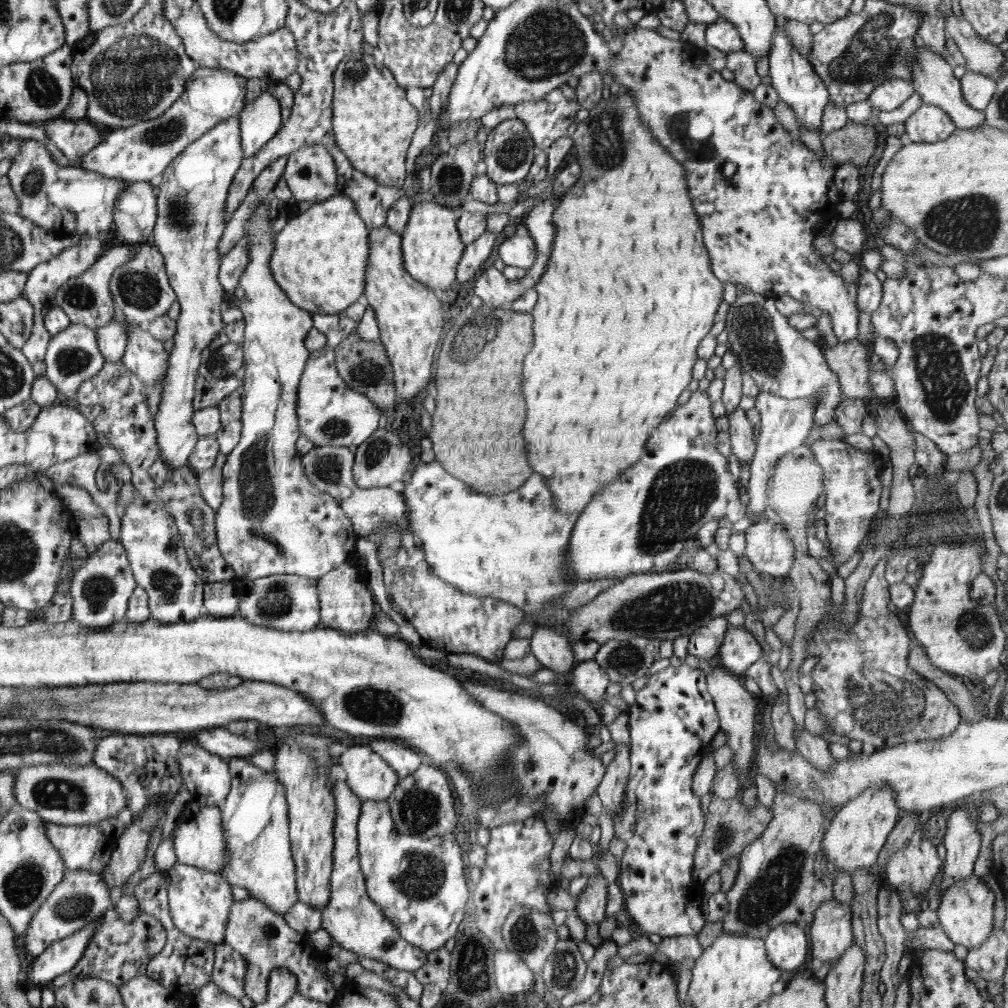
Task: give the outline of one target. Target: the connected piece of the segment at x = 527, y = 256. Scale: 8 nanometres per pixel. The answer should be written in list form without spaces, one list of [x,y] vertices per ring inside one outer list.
[[[514,234],[498,246],[498,256],[505,265],[528,271],[536,262],[537,249],[531,236]]]

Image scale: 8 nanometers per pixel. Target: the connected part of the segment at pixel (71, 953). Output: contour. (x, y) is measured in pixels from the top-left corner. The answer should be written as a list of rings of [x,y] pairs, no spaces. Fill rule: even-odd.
[[[103,916],[82,931],[75,932],[74,935],[68,936],[66,939],[52,943],[33,961],[30,972],[26,972],[28,980],[35,985],[50,985],[50,982],[56,976],[70,972],[76,966],[78,960],[82,958],[86,950],[85,946],[88,946],[90,937],[101,925],[102,919]]]

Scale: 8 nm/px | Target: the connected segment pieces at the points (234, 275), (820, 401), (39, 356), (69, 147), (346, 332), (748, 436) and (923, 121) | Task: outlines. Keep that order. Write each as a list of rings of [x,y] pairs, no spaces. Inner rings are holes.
[[[244,236],[238,241],[238,245],[224,255],[223,262],[220,263],[219,282],[224,289],[228,289],[228,293],[233,293],[238,287],[240,276],[246,270],[248,261],[248,239]]]
[[[745,292],[729,306],[725,329],[728,348],[743,372],[748,372],[760,391],[785,399],[816,399],[815,425],[834,422],[833,412],[841,401],[837,374],[827,365],[822,350],[806,339],[774,306],[775,297]]]
[[[34,310],[33,329],[30,338],[24,342],[21,352],[33,368],[36,377],[45,376],[45,354],[51,334],[46,330],[43,318],[49,310]]]
[[[58,116],[55,119],[42,124],[42,128],[54,146],[61,150],[69,160],[70,166],[80,168],[83,156],[88,151],[94,150],[95,146],[102,140],[101,134],[92,123],[86,120],[66,119]]]
[[[345,311],[336,313],[336,314],[312,314],[314,320],[314,326],[326,335],[327,338],[327,347],[335,348],[344,338],[355,333],[357,328],[357,321],[352,320],[348,315],[345,314]]]
[[[736,405],[732,412],[725,415],[729,422],[729,433],[732,453],[741,463],[751,462],[754,456],[757,440],[753,433],[753,425],[750,425],[744,409]]]
[[[922,103],[905,121],[905,139],[915,143],[944,140],[956,130],[947,112],[940,107]]]

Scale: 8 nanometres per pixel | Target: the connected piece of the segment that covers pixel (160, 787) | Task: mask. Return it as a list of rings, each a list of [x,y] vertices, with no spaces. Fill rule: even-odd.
[[[174,733],[121,735],[115,734],[98,739],[97,749],[92,762],[99,768],[106,769],[123,783],[127,793],[127,808],[131,816],[143,814],[147,804],[153,798],[165,798],[170,805],[183,784],[178,765],[180,736]]]

